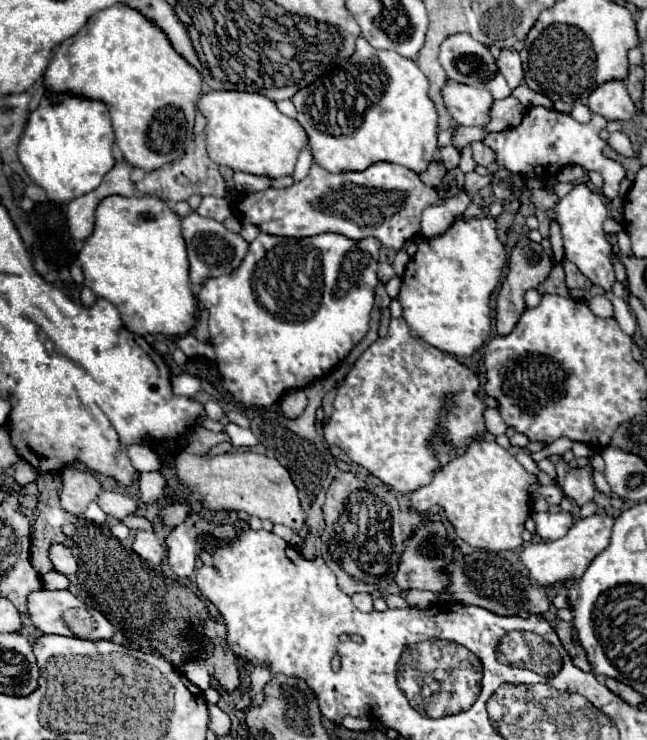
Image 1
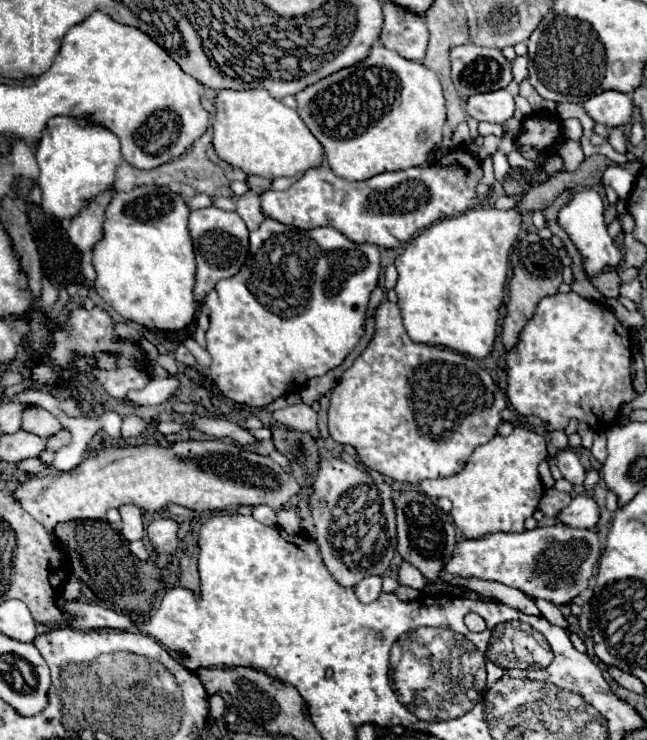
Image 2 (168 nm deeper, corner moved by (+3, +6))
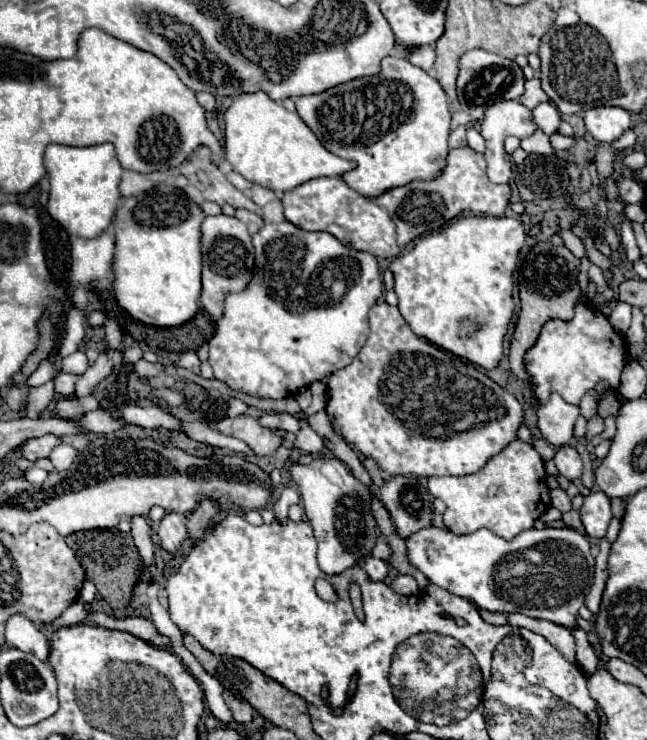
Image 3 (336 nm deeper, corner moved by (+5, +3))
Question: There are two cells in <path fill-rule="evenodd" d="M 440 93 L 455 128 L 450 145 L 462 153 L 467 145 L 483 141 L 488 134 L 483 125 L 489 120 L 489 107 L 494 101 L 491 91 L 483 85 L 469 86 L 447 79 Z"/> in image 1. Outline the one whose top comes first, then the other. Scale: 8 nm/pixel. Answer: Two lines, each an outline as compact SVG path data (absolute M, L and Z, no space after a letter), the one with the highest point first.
M447 79L440 93L453 124L483 127L488 122L489 107L494 99L483 85L469 86Z
M453 124L455 134L451 138L451 146L455 147L460 153L463 152L467 145L471 145L476 141L483 141L483 138L488 134L483 127L467 127Z

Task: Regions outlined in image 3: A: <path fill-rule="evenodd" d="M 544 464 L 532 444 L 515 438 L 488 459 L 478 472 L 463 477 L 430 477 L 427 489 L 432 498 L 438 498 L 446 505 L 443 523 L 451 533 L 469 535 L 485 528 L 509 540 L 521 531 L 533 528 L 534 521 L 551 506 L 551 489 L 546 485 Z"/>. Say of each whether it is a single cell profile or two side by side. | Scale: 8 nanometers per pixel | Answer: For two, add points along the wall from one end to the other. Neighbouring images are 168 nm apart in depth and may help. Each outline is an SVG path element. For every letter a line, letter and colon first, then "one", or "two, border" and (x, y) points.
A: one

